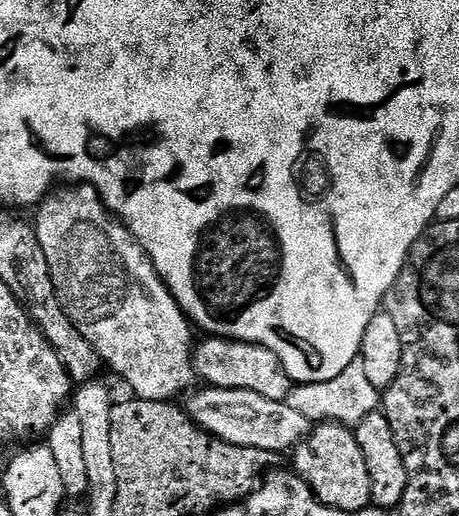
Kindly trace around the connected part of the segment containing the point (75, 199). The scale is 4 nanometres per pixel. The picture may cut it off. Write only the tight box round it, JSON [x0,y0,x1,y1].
[34,183,198,401]

